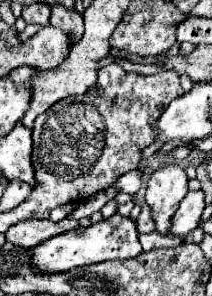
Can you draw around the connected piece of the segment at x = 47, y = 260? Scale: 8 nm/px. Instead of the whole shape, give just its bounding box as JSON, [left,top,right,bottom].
[31,213,141,273]

